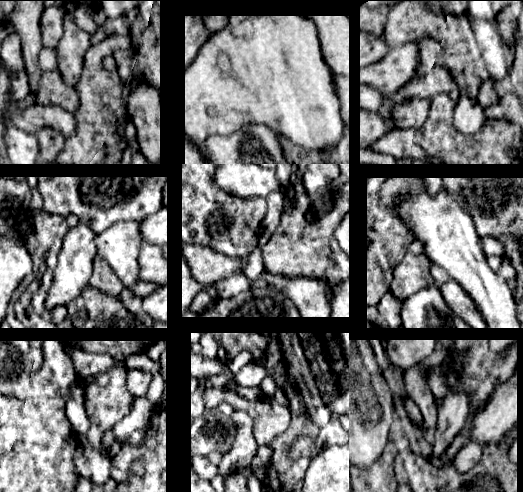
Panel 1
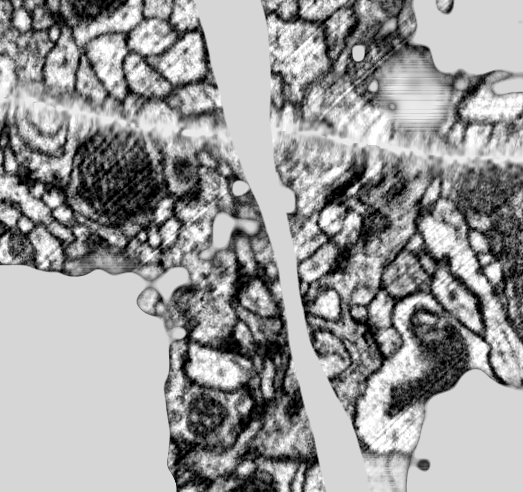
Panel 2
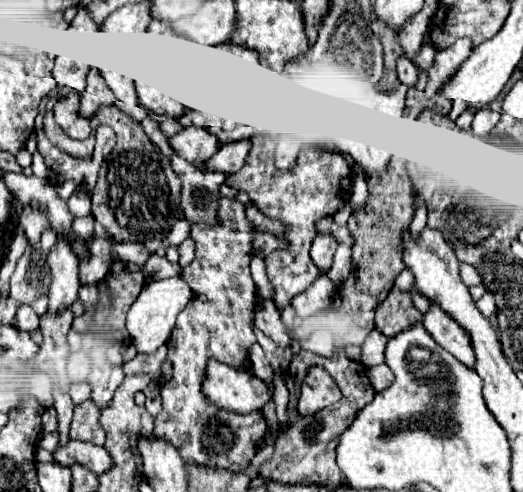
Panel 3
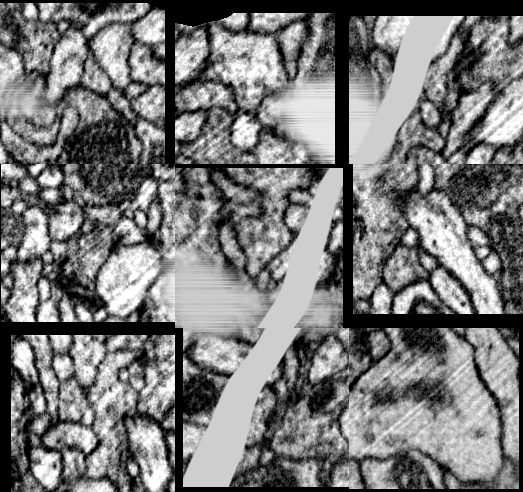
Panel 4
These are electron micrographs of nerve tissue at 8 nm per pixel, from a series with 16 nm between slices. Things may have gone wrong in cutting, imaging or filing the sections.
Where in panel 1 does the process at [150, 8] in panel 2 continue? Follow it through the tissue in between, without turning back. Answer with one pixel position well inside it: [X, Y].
[374, 21]

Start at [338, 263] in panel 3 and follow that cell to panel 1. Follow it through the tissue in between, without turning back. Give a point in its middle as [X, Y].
[155, 394]

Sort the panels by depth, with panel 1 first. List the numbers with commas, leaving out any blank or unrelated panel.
1, 4, 3, 2

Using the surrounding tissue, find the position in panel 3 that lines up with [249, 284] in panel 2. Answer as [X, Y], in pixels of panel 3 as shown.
[263, 306]

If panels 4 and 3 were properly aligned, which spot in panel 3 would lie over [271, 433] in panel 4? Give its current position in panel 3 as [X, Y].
[259, 460]

